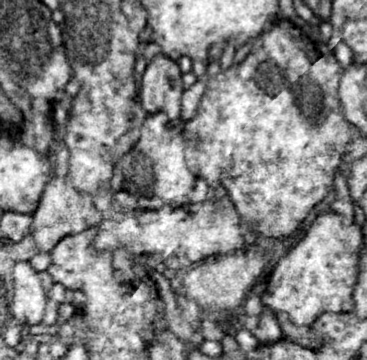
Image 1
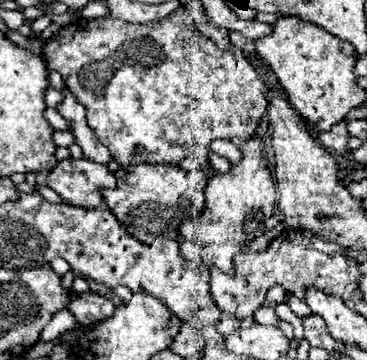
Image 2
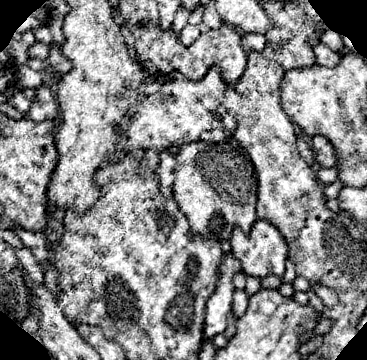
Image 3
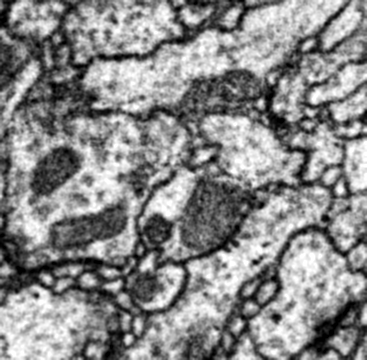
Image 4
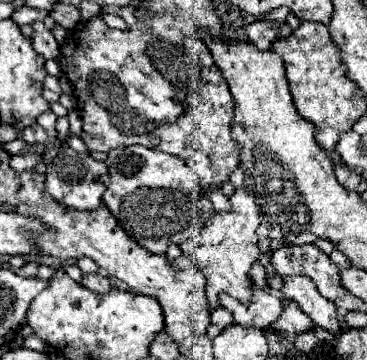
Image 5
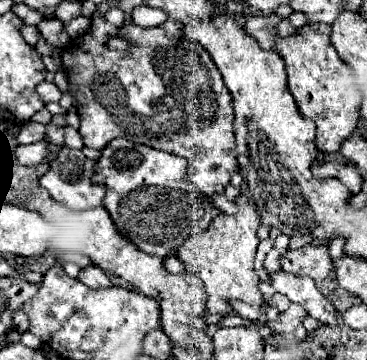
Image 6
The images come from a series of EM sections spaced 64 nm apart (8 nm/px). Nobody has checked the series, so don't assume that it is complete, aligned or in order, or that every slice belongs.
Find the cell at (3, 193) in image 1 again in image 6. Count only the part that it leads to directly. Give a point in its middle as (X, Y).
(105, 328)

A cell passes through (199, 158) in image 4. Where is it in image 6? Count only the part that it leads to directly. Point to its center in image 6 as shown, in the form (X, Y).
(228, 207)

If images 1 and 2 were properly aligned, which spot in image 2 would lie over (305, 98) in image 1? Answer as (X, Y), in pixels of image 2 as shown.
(133, 57)

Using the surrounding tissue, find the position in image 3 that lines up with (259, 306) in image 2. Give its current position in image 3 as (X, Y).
(214, 32)

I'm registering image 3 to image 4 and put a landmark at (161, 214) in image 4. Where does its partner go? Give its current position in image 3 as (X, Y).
(204, 215)

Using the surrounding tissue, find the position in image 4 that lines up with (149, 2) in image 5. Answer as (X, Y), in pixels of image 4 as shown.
(3, 168)

